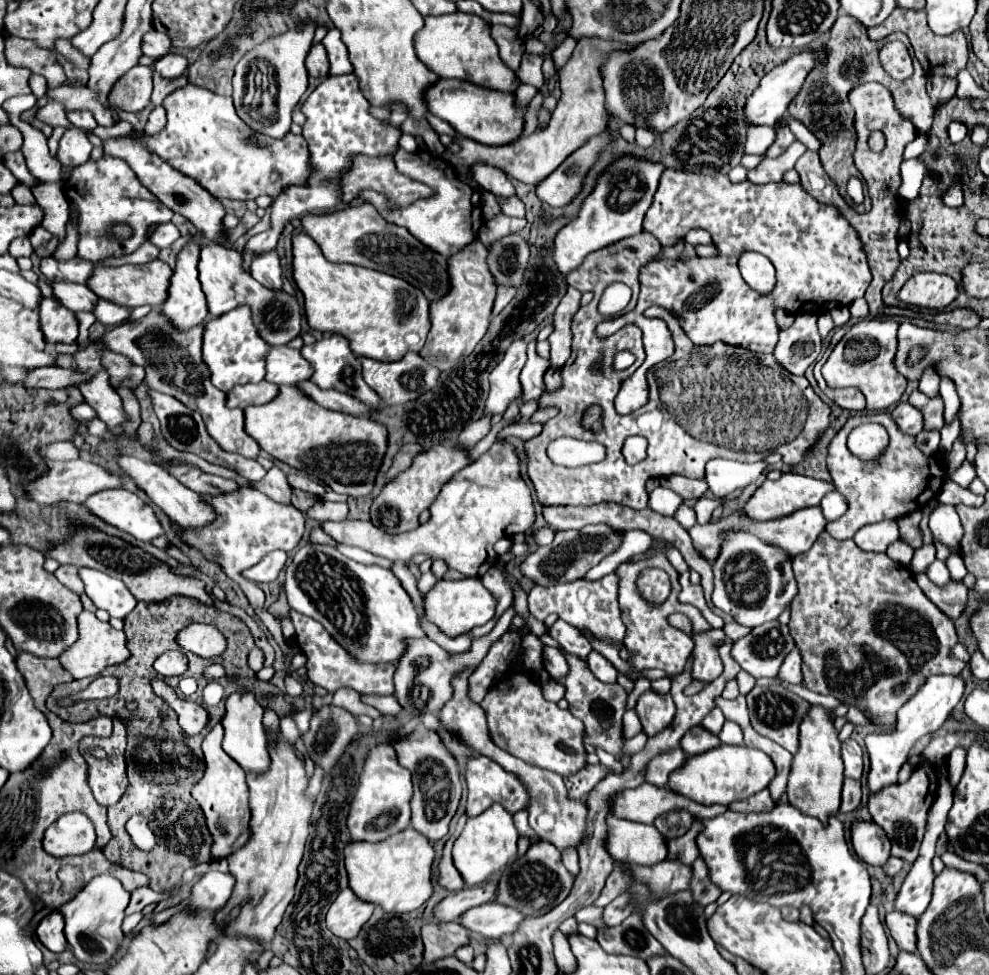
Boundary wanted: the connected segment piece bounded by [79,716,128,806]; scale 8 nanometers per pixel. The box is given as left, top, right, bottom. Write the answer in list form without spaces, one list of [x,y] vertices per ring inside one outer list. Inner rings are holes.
[[[114,716],[112,722],[112,736],[98,738],[98,742],[94,743],[95,746],[96,744],[102,746],[102,748],[108,752],[108,758],[106,758],[106,760],[96,760],[92,759],[92,756],[88,756],[87,744],[89,746],[89,744],[92,743],[86,743],[86,740],[84,740],[84,742],[80,742],[79,745],[79,751],[82,756],[84,756],[86,764],[88,764],[88,784],[90,784],[90,790],[92,790],[92,794],[94,794],[96,802],[102,804],[102,806],[112,806],[112,804],[116,804],[116,802],[122,798],[122,794],[124,794],[124,790],[126,790],[128,785],[124,753],[127,746],[126,724],[124,724],[124,720],[120,720],[118,716]]]

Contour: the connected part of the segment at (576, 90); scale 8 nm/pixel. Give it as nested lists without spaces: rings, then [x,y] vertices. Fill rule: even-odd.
[[[582,38],[576,44],[570,60],[558,72],[562,96],[558,100],[554,116],[550,118],[550,124],[544,130],[536,130],[526,138],[518,138],[518,142],[510,142],[510,146],[494,146],[494,148],[482,146],[480,142],[474,142],[470,138],[454,138],[454,142],[460,144],[460,152],[458,154],[446,152],[446,160],[450,164],[466,164],[466,166],[470,166],[472,162],[486,162],[490,166],[508,172],[508,176],[512,174],[512,178],[524,184],[536,186],[548,174],[552,174],[562,164],[562,160],[572,154],[572,150],[580,148],[590,136],[606,128],[608,112],[604,108],[604,90],[598,68],[604,62],[604,56],[616,48],[628,48],[628,44],[606,42],[598,38]]]

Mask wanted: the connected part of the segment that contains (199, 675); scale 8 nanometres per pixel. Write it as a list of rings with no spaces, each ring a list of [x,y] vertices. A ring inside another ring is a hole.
[[[190,654],[190,666],[188,666],[188,670],[186,670],[184,676],[194,676],[198,682],[208,682],[208,680],[204,678],[204,670],[206,670],[212,662],[214,662],[214,660],[202,660],[202,658]]]

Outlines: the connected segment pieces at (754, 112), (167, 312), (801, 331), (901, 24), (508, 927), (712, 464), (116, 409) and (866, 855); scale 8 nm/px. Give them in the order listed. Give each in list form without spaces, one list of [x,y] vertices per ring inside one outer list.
[[[804,50],[804,52],[800,52],[800,54],[794,54],[788,62],[776,66],[772,72],[768,72],[768,74],[762,78],[760,86],[758,86],[758,88],[752,92],[752,96],[748,98],[746,106],[744,106],[742,116],[744,116],[746,126],[762,126],[762,124],[764,124],[764,126],[774,126],[774,122],[776,122],[778,118],[782,118],[782,114],[786,112],[788,104],[790,104],[792,98],[798,94],[798,90],[800,90],[800,86],[802,86],[802,82],[804,82],[804,78],[806,78],[806,74],[814,68],[814,62],[820,62],[822,58],[824,58],[824,54],[818,52],[818,50]]]
[[[192,238],[186,242],[186,246],[178,252],[176,256],[176,268],[170,280],[170,288],[168,288],[168,300],[160,306],[162,316],[168,318],[168,322],[178,328],[178,330],[190,330],[198,324],[202,324],[202,320],[208,316],[208,306],[206,306],[206,296],[202,294],[200,282],[198,282],[198,254],[200,254],[200,244]]]
[[[796,314],[794,324],[780,332],[778,346],[774,350],[776,360],[792,374],[802,376],[806,368],[818,358],[822,340],[816,328],[816,314]]]
[[[900,6],[878,26],[868,28],[868,36],[870,40],[880,40],[888,34],[892,34],[894,30],[904,32],[910,38],[910,44],[914,48],[914,55],[922,65],[926,73],[942,74],[942,76],[952,76],[956,78],[958,70],[962,70],[966,66],[968,60],[968,42],[966,36],[962,32],[954,32],[948,36],[938,36],[930,30],[930,26],[926,24],[926,12],[924,10],[902,10]]]
[[[488,902],[486,906],[476,906],[474,910],[466,910],[466,914],[460,918],[462,926],[486,938],[500,938],[502,934],[512,934],[518,930],[518,924],[522,920],[524,914],[496,902]]]
[[[714,458],[706,464],[706,484],[716,498],[724,498],[736,488],[748,486],[750,482],[754,482],[766,468],[768,468],[768,462],[742,464],[734,460]]]
[[[98,372],[90,378],[90,382],[82,382],[78,386],[84,400],[98,412],[98,418],[108,424],[108,430],[116,436],[120,436],[120,426],[126,420],[124,408],[122,408],[122,398],[120,394],[110,386],[108,374]]]
[[[856,818],[850,826],[856,856],[870,866],[884,866],[890,856],[890,840],[886,832],[872,820]]]

